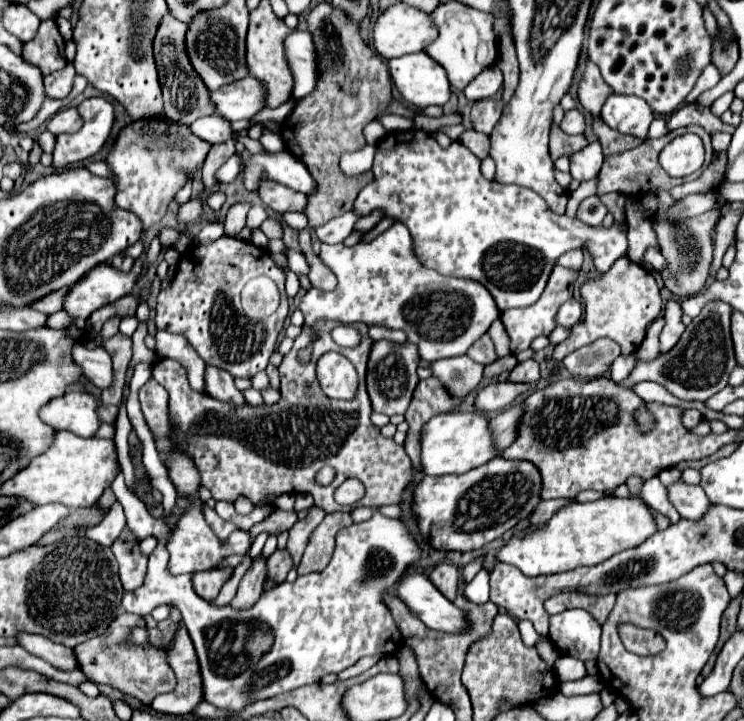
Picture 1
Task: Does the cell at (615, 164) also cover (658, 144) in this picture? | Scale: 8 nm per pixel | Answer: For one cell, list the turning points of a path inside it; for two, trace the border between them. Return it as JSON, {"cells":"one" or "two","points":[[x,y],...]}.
{"cells":"one","points":[[636,153]]}

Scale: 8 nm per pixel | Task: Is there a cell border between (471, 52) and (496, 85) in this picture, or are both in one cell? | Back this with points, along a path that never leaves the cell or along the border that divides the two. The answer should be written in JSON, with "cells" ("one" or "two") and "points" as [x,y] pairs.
{"cells":"two","points":[[464,92],[464,89],[466,89],[466,87],[476,77],[478,77],[480,73],[483,73],[486,69],[495,66]]}

